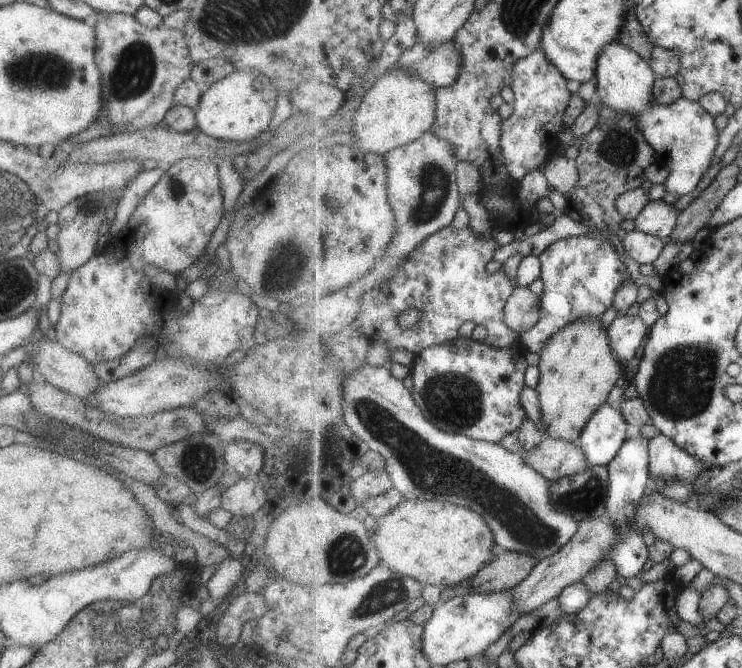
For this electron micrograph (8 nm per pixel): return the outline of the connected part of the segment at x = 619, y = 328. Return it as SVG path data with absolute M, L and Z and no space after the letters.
M621 314L610 326L609 335L615 353L622 361L628 362L636 358L651 327L641 315Z

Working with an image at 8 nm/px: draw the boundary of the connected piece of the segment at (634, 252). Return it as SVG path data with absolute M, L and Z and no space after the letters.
M634 230L624 234L618 242L641 265L656 262L662 256L667 240L646 231Z

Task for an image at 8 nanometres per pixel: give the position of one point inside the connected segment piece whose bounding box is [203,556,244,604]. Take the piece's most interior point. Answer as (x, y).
(222, 583)

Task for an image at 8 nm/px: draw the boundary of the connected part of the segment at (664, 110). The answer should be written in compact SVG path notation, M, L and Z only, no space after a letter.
M618 40L609 44L599 58L598 99L607 107L635 117L641 124L648 142L651 142L662 156L667 156L671 175L665 183L666 190L680 195L690 194L700 186L702 178L714 164L721 141L721 131L716 126L716 117L707 112L699 101L686 96L672 104L657 101L657 77L658 74L650 61L636 49Z

